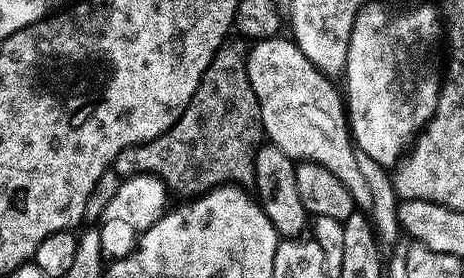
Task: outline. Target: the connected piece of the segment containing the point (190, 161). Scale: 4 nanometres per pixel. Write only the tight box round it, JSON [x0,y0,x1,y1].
[111,41,262,197]

